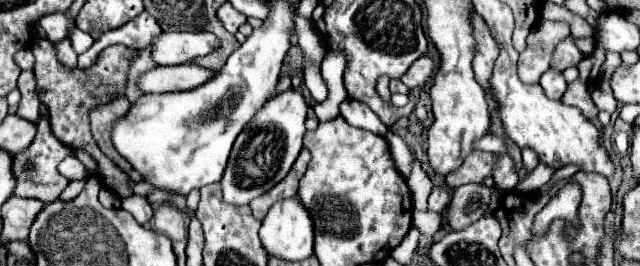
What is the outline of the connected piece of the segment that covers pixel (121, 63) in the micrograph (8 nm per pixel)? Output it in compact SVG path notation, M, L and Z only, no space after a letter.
M35 40L31 46L33 54L35 54L35 66L33 66L33 74L35 74L35 90L39 100L49 108L49 126L51 132L69 148L81 148L85 152L89 152L95 162L97 162L97 172L103 178L101 184L105 188L109 188L111 192L115 192L119 198L131 196L131 188L129 188L129 176L125 172L121 172L99 148L97 142L91 136L91 128L89 128L89 112L93 108L97 108L97 104L105 104L105 100L113 100L113 96L123 96L125 94L125 84L127 84L127 72L129 72L129 64L133 60L133 56L137 56L137 50L125 48L125 46L109 46L105 48L97 62L93 64L93 68L89 70L67 70L59 64L57 56L55 56L55 48L49 40Z

